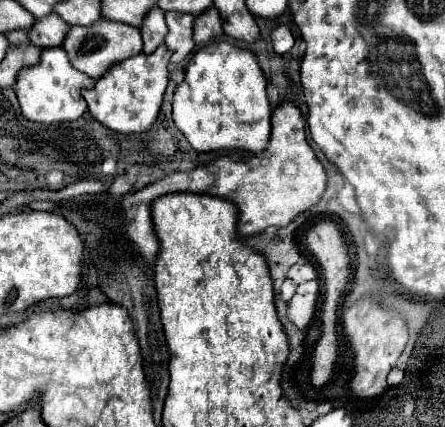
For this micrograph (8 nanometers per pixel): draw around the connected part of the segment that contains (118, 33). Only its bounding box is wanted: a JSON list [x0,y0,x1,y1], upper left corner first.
[62,18,142,80]

